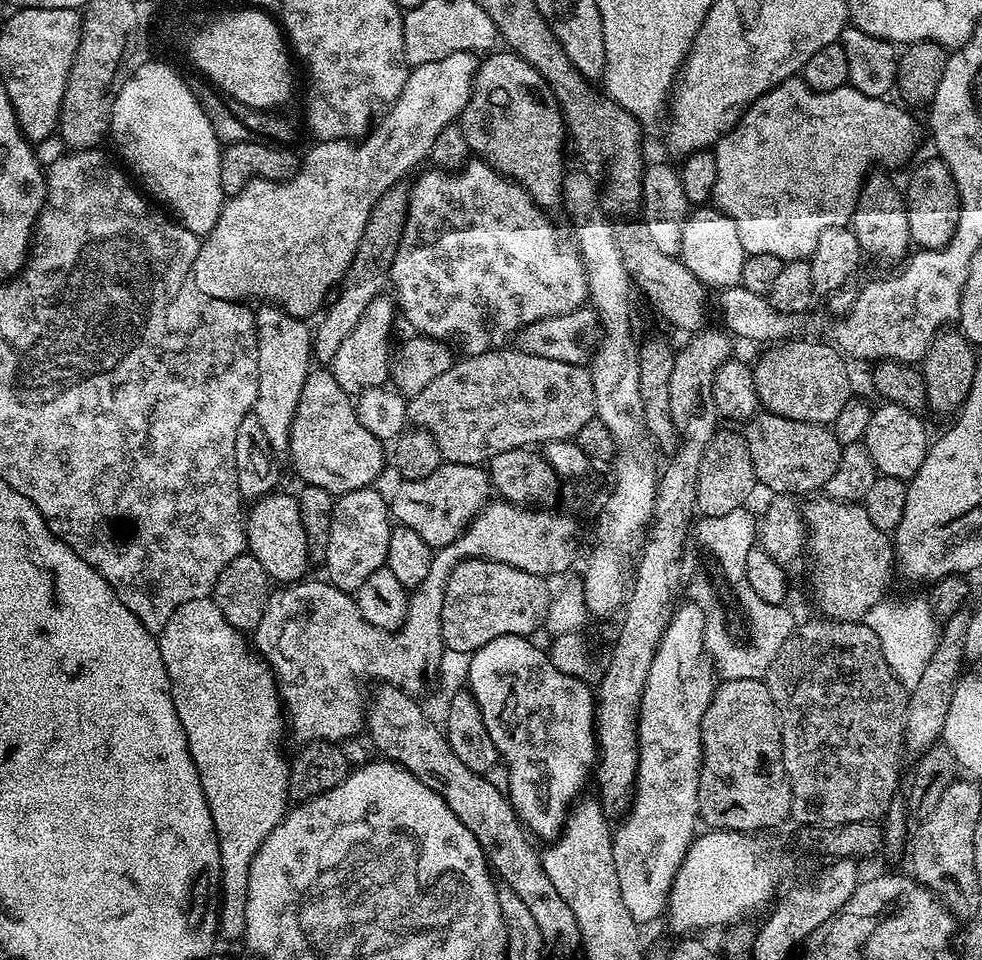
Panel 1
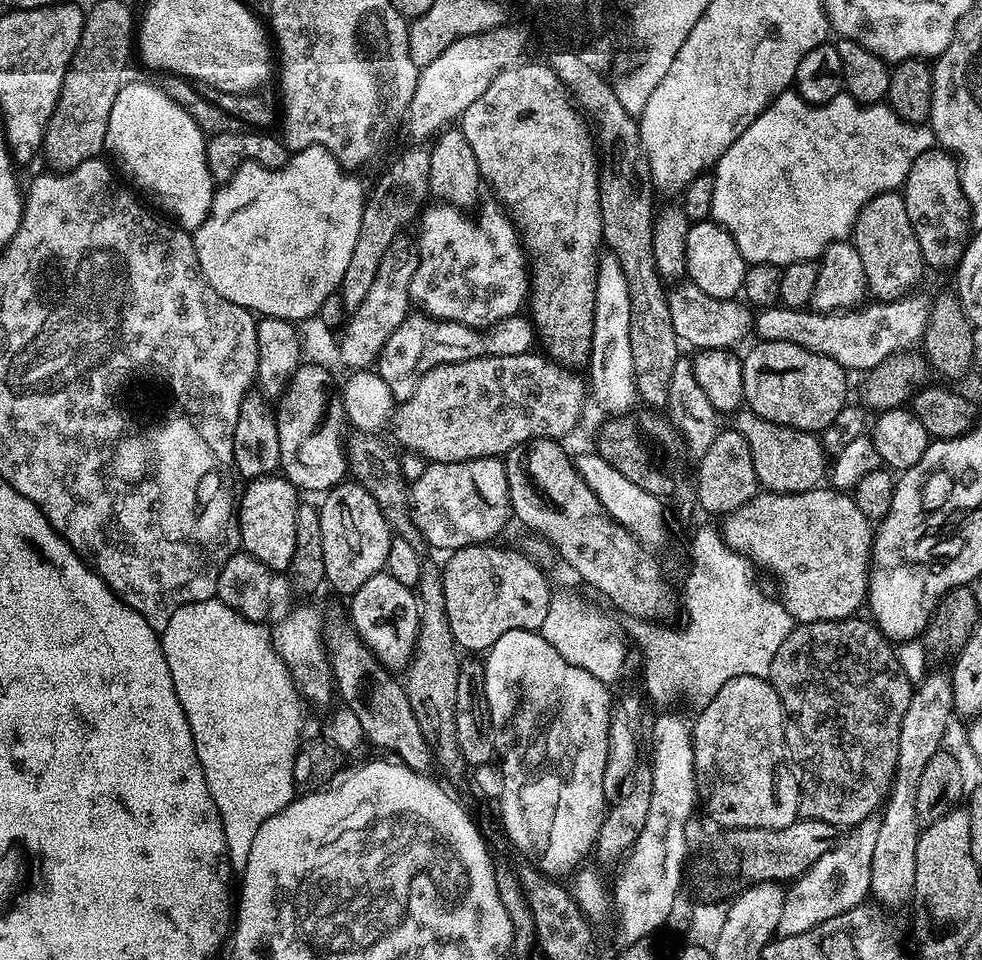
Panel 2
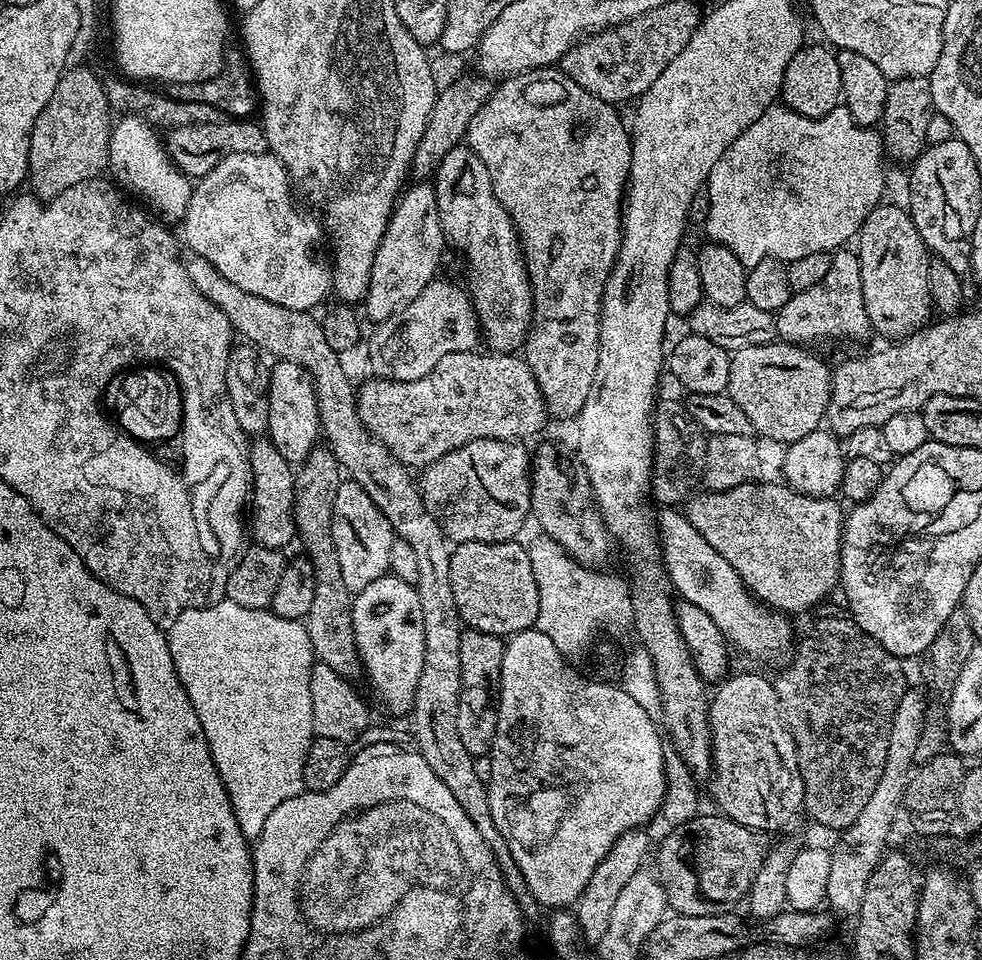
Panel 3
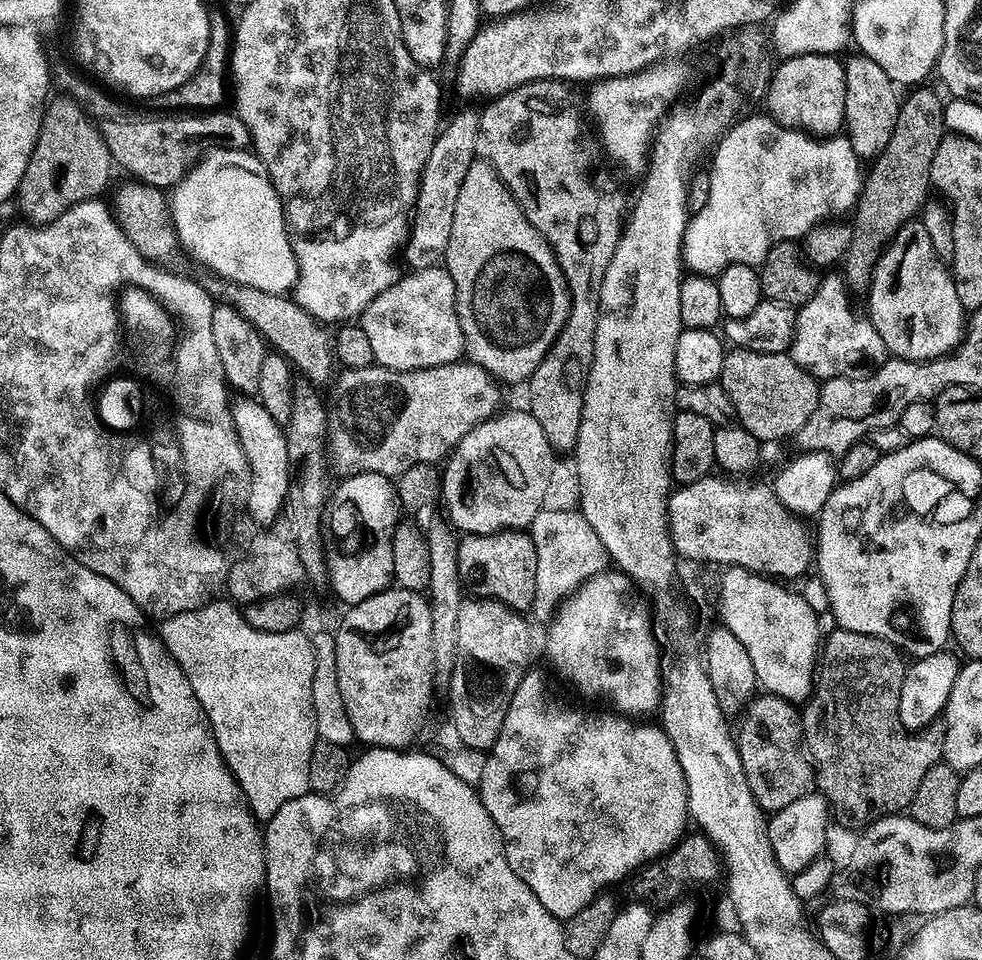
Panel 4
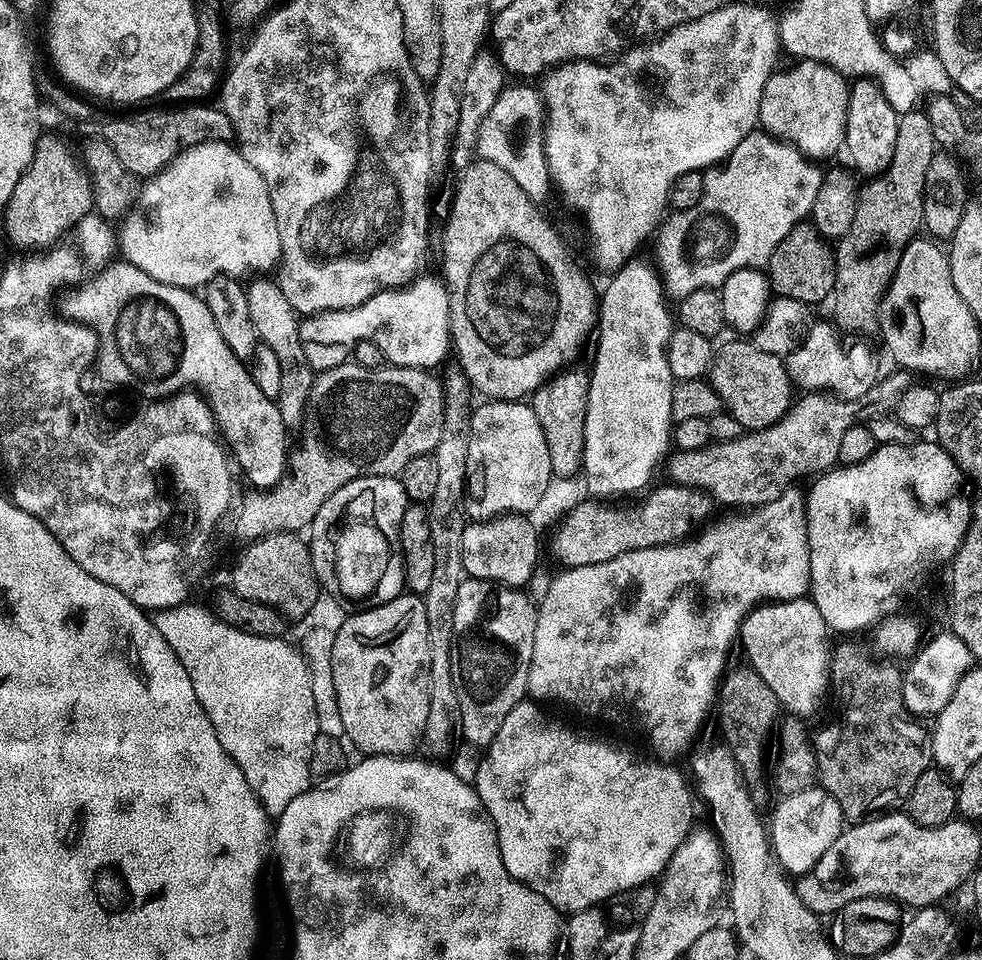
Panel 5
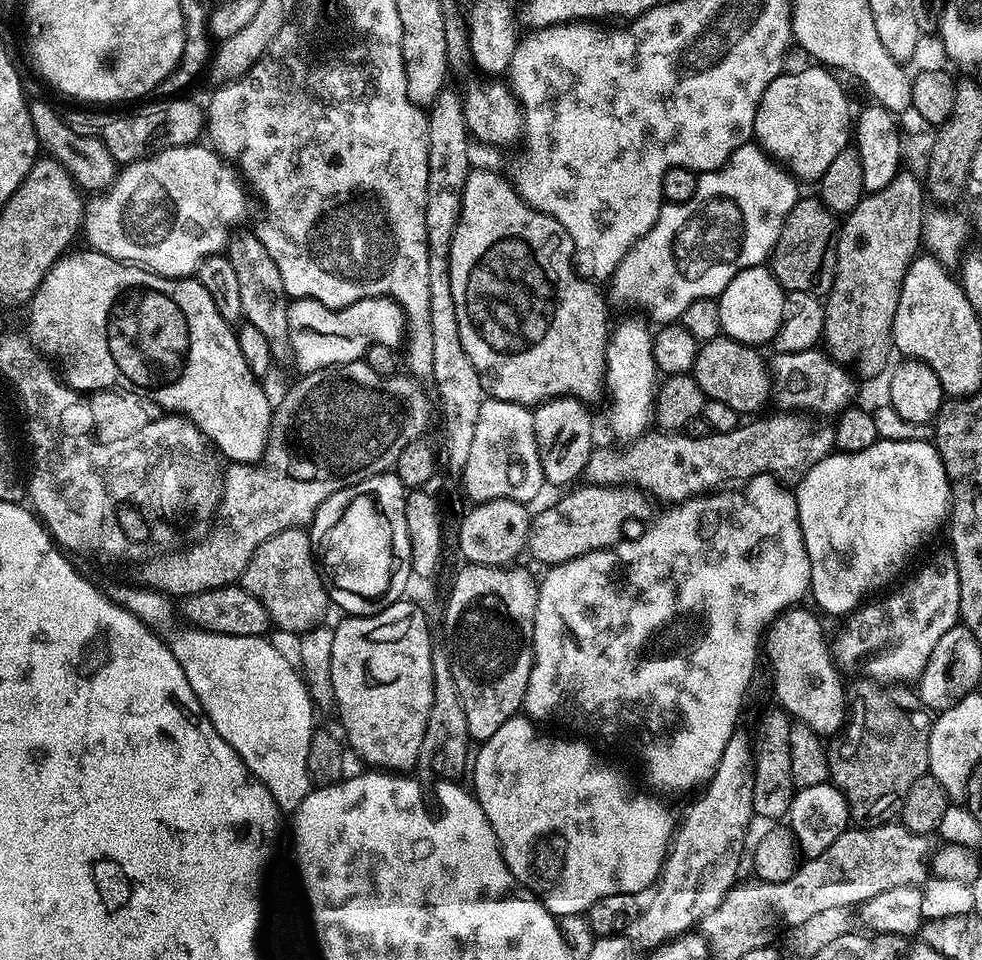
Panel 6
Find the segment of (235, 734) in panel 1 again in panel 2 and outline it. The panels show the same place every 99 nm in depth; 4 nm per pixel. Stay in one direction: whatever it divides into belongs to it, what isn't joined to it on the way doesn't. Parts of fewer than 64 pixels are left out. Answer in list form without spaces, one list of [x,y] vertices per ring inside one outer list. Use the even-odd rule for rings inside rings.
[[[215,598],[202,602],[190,602],[178,610],[174,610],[174,618],[166,625],[166,630],[159,633],[160,645],[166,658],[166,666],[170,666],[170,678],[174,682],[174,690],[178,694],[178,702],[182,702],[182,710],[186,714],[186,722],[190,722],[190,734],[194,738],[194,746],[198,754],[198,762],[202,762],[202,774],[206,774],[206,786],[210,786],[210,796],[214,798],[214,806],[218,806],[218,814],[222,818],[222,830],[228,847],[228,862],[233,873],[243,873],[246,858],[250,858],[250,849],[254,837],[266,818],[274,818],[274,814],[282,811],[297,795],[298,789],[294,782],[294,762],[302,743],[304,732],[304,707],[305,701],[297,687],[296,679],[287,666],[287,662],[280,656],[280,651],[274,643],[271,631],[264,629],[263,623],[248,620],[242,614],[230,610],[220,600]]]

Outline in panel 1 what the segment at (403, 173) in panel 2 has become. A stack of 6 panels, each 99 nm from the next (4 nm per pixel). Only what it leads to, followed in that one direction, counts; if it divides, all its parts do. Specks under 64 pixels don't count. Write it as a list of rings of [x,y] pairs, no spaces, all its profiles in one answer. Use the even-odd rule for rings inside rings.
[[[401,182],[395,184],[390,190],[386,190],[382,198],[378,198],[370,214],[370,222],[366,222],[362,242],[343,280],[338,285],[338,291],[335,293],[336,301],[334,301],[334,296],[331,303],[327,305],[328,313],[321,318],[320,325],[315,325],[312,351],[317,361],[332,361],[334,354],[338,354],[338,346],[342,346],[350,330],[354,330],[354,326],[358,326],[358,320],[366,314],[366,306],[370,306],[370,302],[374,302],[374,298],[378,298],[389,287],[394,254],[402,238],[402,230],[408,213],[409,191],[409,185]]]

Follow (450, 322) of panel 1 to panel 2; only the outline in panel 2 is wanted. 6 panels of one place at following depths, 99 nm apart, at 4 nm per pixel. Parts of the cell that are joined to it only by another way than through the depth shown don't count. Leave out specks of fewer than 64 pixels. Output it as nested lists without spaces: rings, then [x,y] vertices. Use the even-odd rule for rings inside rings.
[[[443,202],[435,205],[437,208],[431,206],[425,207],[418,217],[418,225],[420,224],[420,240],[418,236],[418,251],[420,253],[420,261],[418,262],[418,270],[414,270],[414,278],[410,282],[410,290],[412,291],[412,304],[418,306],[421,304],[423,311],[427,315],[433,316],[438,320],[453,320],[459,324],[465,324],[477,330],[487,330],[493,324],[497,324],[499,320],[505,320],[511,316],[517,315],[521,311],[520,308],[525,307],[526,301],[530,296],[530,272],[526,267],[526,256],[522,251],[519,235],[509,217],[504,214],[499,214],[492,220],[492,229],[483,228],[480,224],[475,224],[472,220],[467,220],[465,213],[459,208],[453,208]]]

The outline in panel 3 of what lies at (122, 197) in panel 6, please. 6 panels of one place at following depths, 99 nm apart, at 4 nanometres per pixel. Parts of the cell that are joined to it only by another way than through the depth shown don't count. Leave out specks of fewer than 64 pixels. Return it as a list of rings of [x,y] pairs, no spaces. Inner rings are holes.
[[[266,151],[262,154],[230,154],[226,158],[222,158],[222,162],[218,162],[218,166],[214,166],[214,170],[210,170],[206,175],[199,177],[195,181],[192,197],[190,198],[190,206],[186,210],[182,221],[184,227],[184,240],[188,243],[187,247],[191,251],[206,258],[207,262],[213,264],[215,270],[218,270],[223,277],[228,278],[230,282],[240,286],[243,290],[249,291],[250,294],[256,294],[260,298],[264,298],[269,302],[277,303],[279,306],[289,307],[290,310],[304,311],[316,310],[316,307],[324,300],[324,295],[329,295],[332,286],[332,277],[330,268],[327,263],[324,264],[318,257],[312,256],[312,243],[319,236],[322,236],[322,228],[319,223],[316,224],[312,220],[307,220],[298,209],[292,205],[292,196],[294,197],[294,189],[288,179],[288,171],[282,166],[282,162],[271,152]]]

